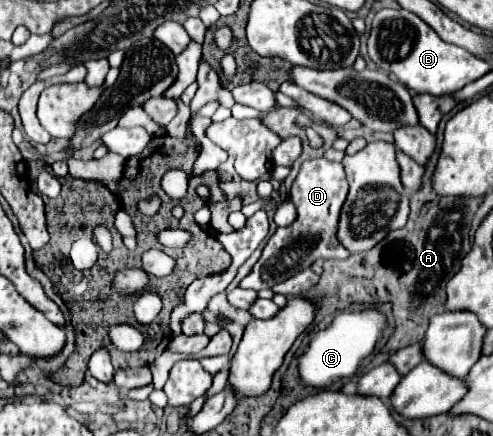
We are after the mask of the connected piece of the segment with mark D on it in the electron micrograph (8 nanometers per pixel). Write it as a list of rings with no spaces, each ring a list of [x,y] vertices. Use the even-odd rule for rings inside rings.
[[[324,157],[304,161],[290,189],[290,197],[298,209],[298,219],[290,227],[276,229],[276,233],[268,239],[262,257],[238,287],[254,291],[270,289],[276,283],[290,279],[294,273],[310,267],[318,259],[348,259],[350,253],[338,243],[338,239],[334,239],[334,231],[338,227],[338,209],[342,209],[346,193],[348,181],[342,163],[332,163]]]

